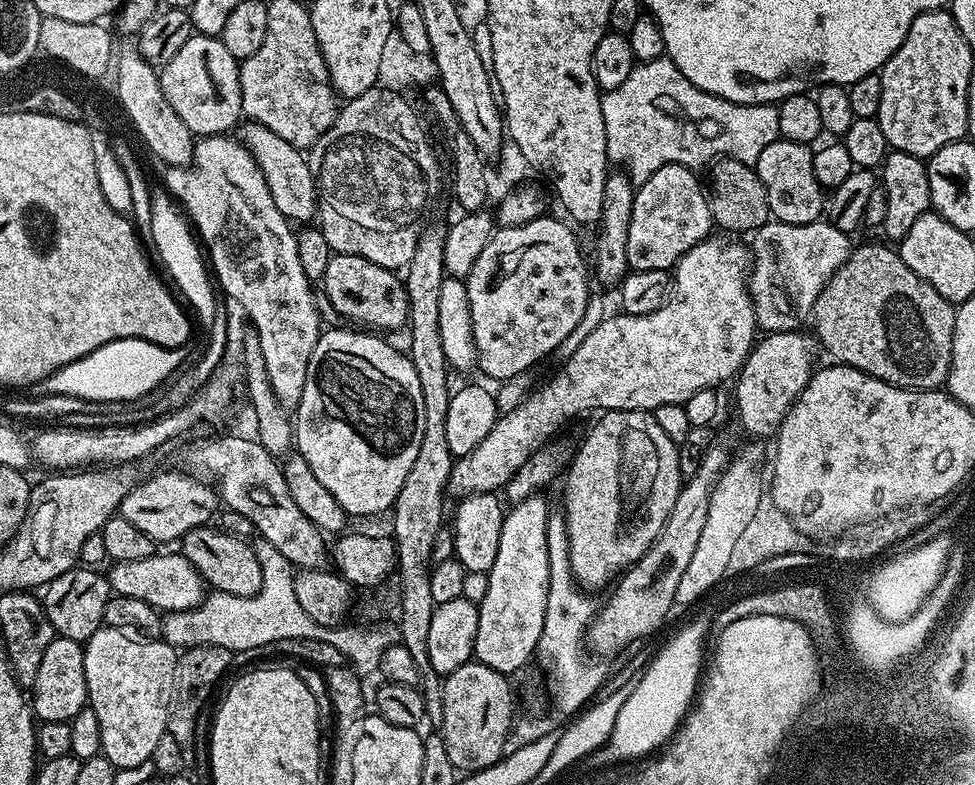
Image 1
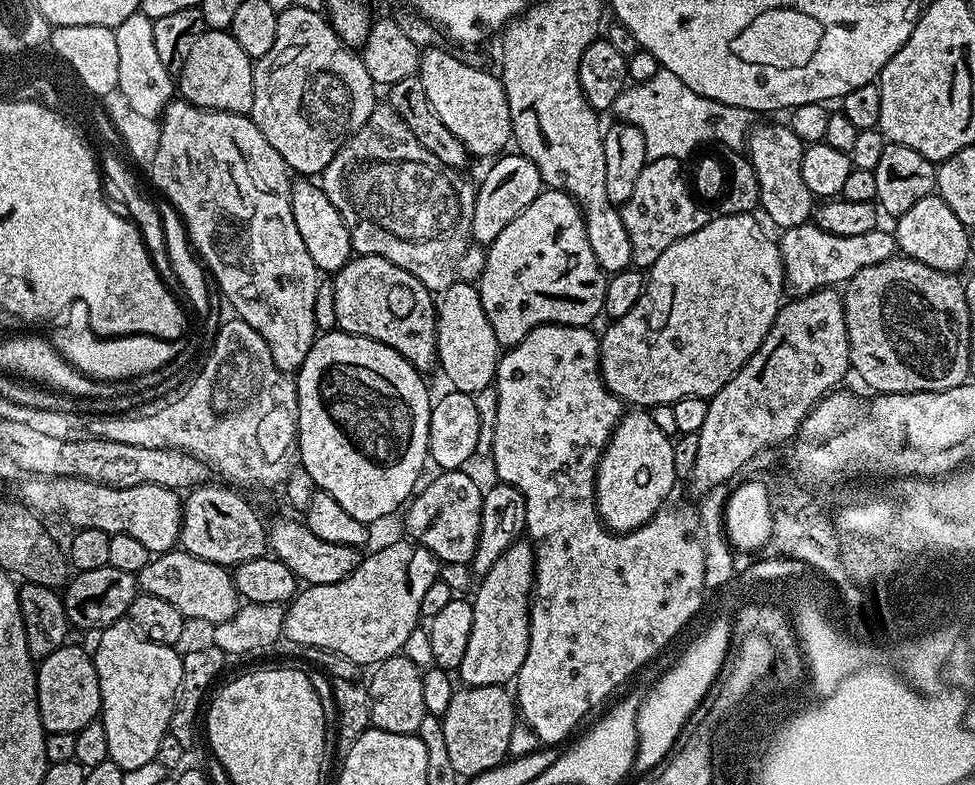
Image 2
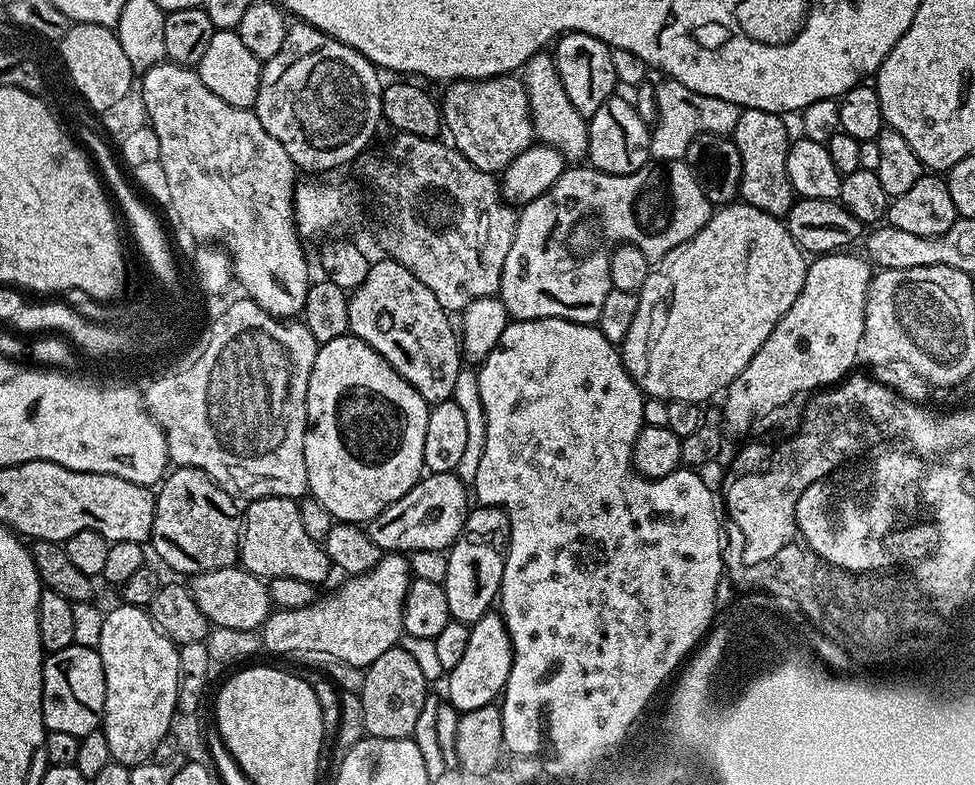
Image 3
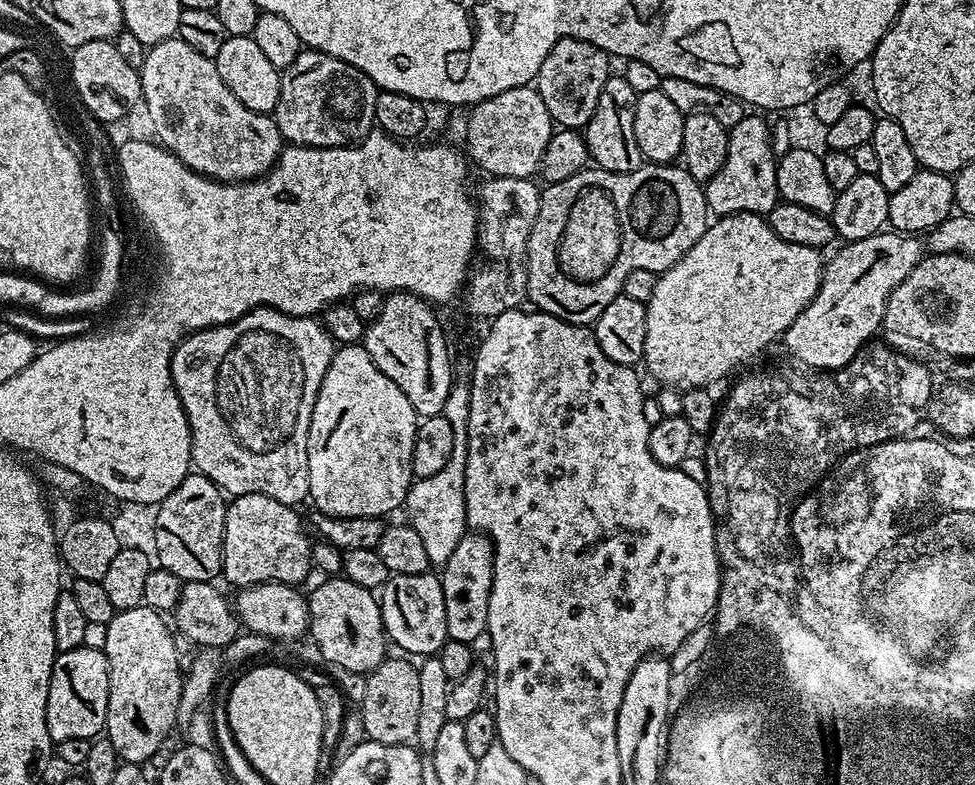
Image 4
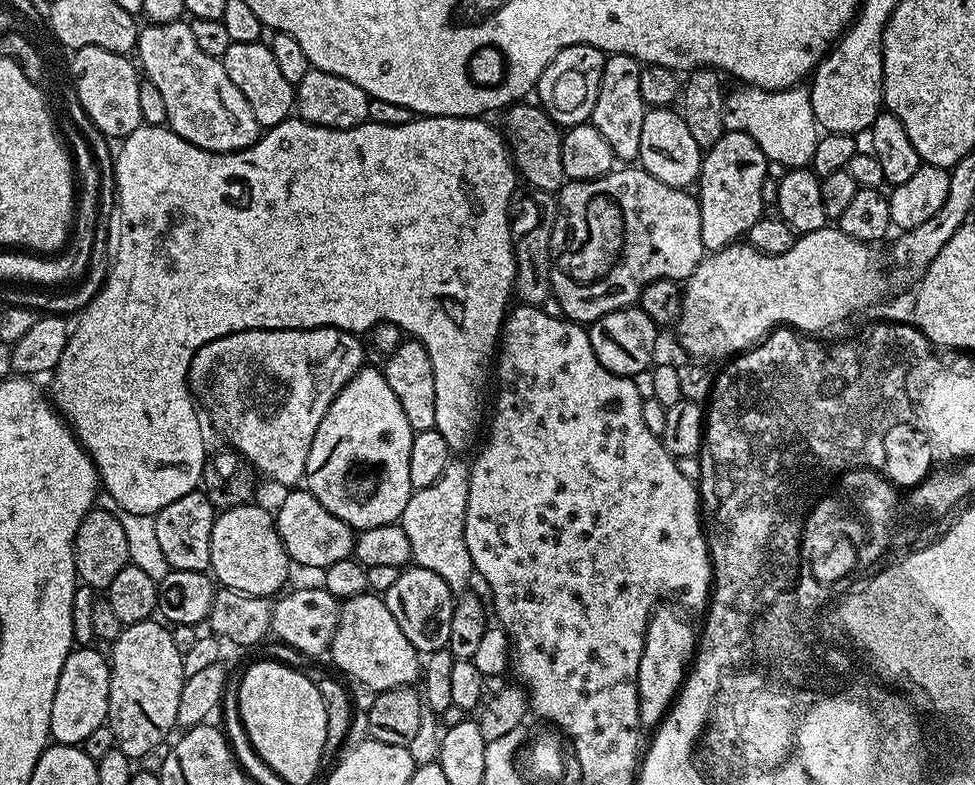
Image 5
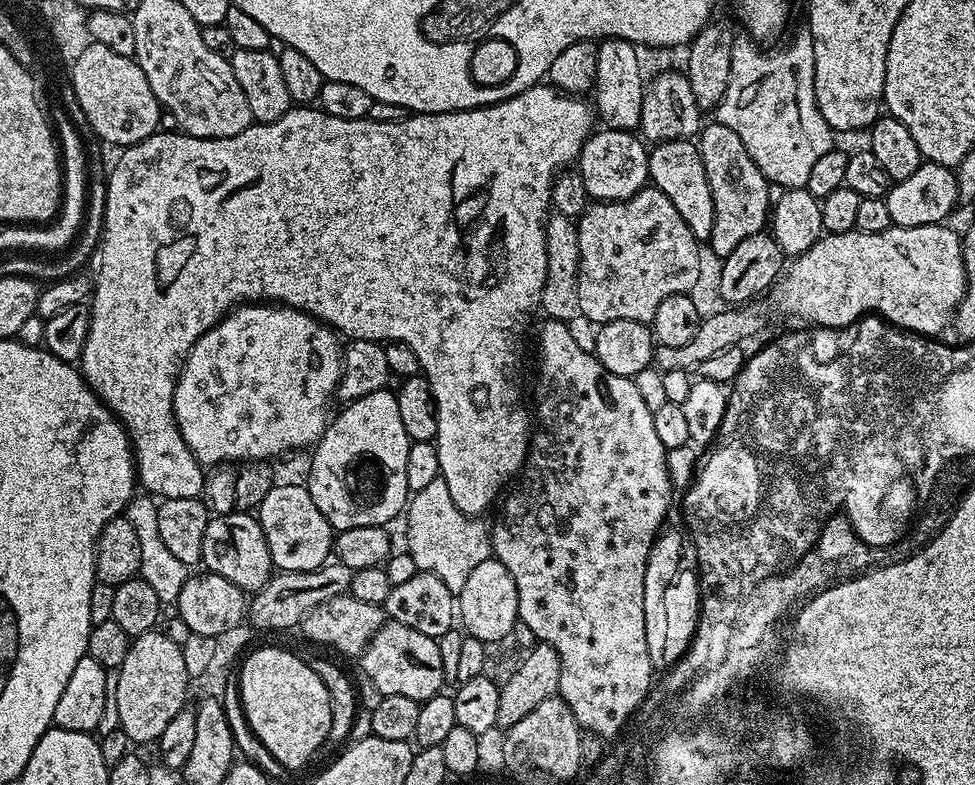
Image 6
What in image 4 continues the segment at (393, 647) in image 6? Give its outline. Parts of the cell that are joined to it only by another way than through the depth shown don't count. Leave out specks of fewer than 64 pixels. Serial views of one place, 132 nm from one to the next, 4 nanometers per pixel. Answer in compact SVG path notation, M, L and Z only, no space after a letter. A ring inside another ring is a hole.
M324 578L321 584L311 593L307 593L308 619L310 621L310 637L320 647L320 656L332 668L345 668L355 672L369 673L375 670L386 659L389 641L384 634L382 610L377 593L371 588L358 586L358 582L350 582L346 578Z

